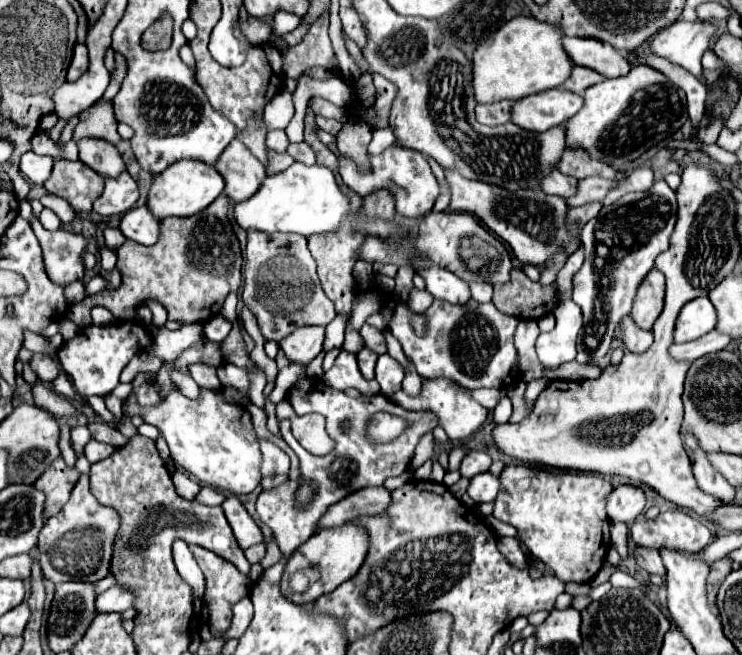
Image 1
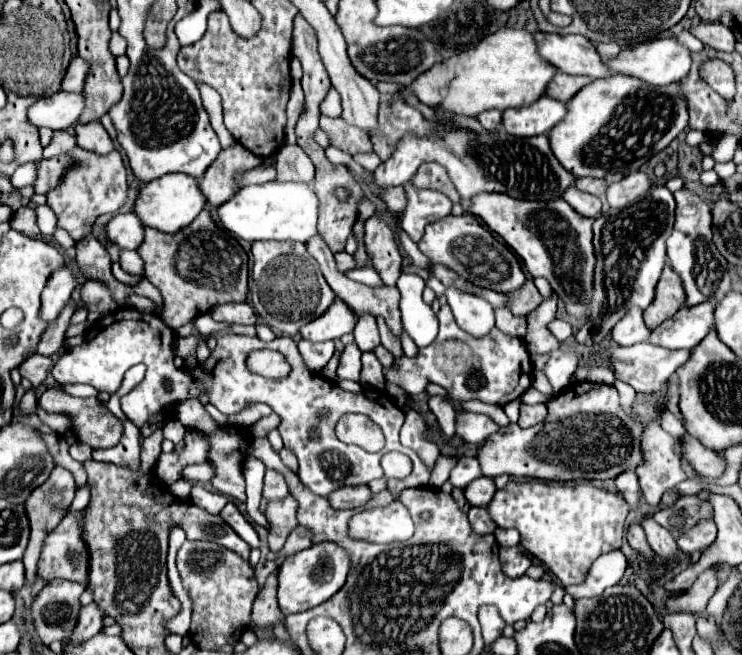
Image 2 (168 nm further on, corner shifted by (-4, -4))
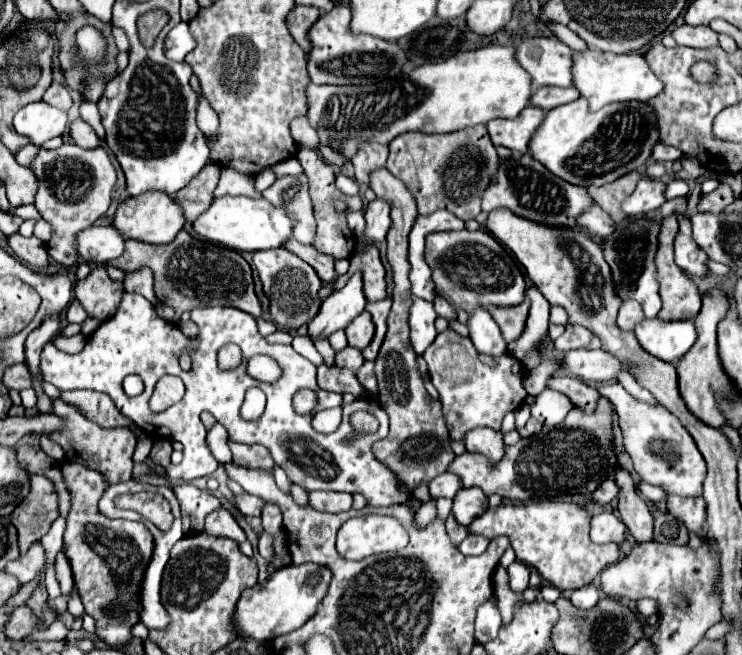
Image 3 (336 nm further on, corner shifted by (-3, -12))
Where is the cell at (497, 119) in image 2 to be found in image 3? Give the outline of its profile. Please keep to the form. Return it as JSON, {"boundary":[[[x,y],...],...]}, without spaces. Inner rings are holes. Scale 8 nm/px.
{"boundary":[[[483,124],[451,134],[405,132],[389,144],[387,170],[407,184],[423,216],[435,210],[449,210],[461,220],[477,218],[481,198],[493,182],[497,168],[499,156]]]}

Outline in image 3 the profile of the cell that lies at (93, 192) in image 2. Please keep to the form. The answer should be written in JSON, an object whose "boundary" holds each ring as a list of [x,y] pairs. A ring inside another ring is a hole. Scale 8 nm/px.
{"boundary":[[[65,142],[57,150],[39,148],[29,168],[39,182],[35,194],[35,208],[39,210],[41,218],[51,224],[53,230],[47,252],[57,264],[63,264],[67,268],[75,266],[79,260],[75,250],[75,238],[81,230],[93,226],[93,222],[107,212],[111,204],[111,190],[117,182],[115,168],[101,146],[85,150],[73,142]]]}

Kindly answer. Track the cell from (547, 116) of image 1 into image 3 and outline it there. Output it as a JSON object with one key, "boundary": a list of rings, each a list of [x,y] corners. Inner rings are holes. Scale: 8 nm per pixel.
{"boundary":[[[527,106],[517,118],[513,120],[491,120],[487,124],[487,132],[495,146],[505,146],[509,150],[527,152],[527,144],[533,132],[543,122],[545,112],[535,106]]]}

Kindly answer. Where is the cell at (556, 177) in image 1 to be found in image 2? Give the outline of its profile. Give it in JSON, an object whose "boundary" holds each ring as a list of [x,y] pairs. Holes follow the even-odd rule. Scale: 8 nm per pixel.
{"boundary":[[[574,184],[566,188],[566,192],[562,194],[562,198],[564,198],[576,212],[580,212],[582,216],[594,218],[594,216],[600,214],[600,208],[602,208],[600,198],[596,198],[596,196],[588,194],[588,192],[578,190]]]}

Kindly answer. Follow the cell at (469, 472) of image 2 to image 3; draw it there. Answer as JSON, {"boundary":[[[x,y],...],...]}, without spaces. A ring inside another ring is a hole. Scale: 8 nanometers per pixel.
{"boundary":[[[445,472],[429,482],[429,494],[433,498],[453,498],[459,488],[461,480],[457,480],[457,476],[453,476],[451,472]]]}

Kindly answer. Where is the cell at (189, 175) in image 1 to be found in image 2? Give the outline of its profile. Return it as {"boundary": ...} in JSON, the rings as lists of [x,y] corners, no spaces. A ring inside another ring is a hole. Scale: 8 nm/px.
{"boundary":[[[174,172],[174,174],[166,174],[162,178],[148,182],[140,190],[134,212],[138,214],[142,224],[146,224],[148,228],[156,228],[162,232],[178,232],[180,228],[186,228],[204,210],[206,202],[208,200],[202,194],[196,178],[182,172]]]}

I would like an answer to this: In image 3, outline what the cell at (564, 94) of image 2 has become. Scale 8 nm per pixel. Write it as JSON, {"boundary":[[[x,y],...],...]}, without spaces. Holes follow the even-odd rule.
{"boundary":[[[545,86],[533,92],[531,96],[531,104],[541,108],[541,110],[551,110],[563,104],[569,104],[573,100],[577,100],[577,90],[575,88],[555,88],[555,86]]]}

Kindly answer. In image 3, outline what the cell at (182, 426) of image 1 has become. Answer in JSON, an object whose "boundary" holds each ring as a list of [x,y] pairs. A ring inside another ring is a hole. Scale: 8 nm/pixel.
{"boundary":[[[243,494],[243,496],[237,496],[235,498],[235,506],[241,514],[245,516],[261,516],[261,510],[263,510],[263,500],[257,498],[257,496],[251,496],[251,494]]]}

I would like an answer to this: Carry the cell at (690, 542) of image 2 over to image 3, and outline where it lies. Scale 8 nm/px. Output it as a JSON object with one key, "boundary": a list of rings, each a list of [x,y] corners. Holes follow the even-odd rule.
{"boundary":[[[669,496],[667,498],[667,512],[681,520],[687,530],[695,534],[703,534],[705,526],[705,500],[703,498],[683,498],[683,496]]]}

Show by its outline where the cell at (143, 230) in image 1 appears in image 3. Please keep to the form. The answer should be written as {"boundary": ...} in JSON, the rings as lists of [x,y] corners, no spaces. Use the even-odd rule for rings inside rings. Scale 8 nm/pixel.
{"boundary":[[[91,226],[77,234],[77,254],[87,264],[107,264],[121,256],[125,240],[113,226]]]}

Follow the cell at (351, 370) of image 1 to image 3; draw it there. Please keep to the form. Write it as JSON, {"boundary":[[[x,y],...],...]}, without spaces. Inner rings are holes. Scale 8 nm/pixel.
{"boundary":[[[347,346],[335,354],[335,364],[341,368],[349,368],[353,372],[357,372],[363,362],[365,362],[365,358],[361,356],[361,350],[357,350],[353,346]]]}

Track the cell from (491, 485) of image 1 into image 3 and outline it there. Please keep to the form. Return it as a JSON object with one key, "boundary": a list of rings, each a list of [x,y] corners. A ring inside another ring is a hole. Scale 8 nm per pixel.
{"boundary":[[[461,488],[461,492],[457,492],[457,496],[453,498],[451,514],[459,524],[469,526],[485,510],[487,510],[487,496],[479,488]]]}

